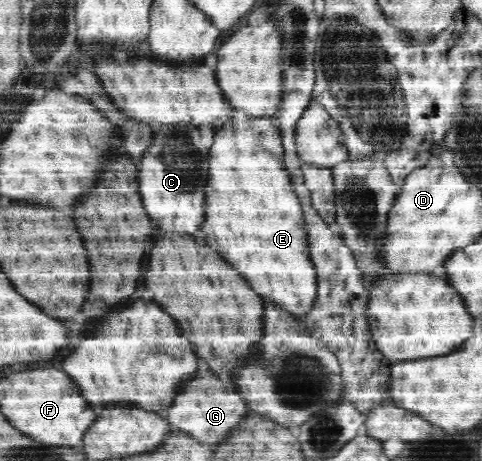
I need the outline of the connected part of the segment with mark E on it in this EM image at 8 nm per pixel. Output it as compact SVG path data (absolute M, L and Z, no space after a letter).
M241 112L235 124L227 124L215 136L211 157L207 192L207 224L203 234L209 247L215 248L236 268L267 305L283 309L303 320L314 307L318 295L318 269L311 260L309 233L305 228L302 199L293 188L293 173L286 164L286 149L282 129L274 118L253 118Z

